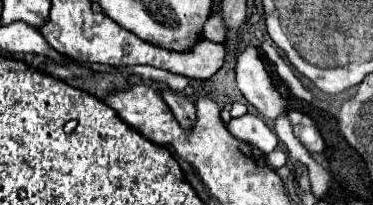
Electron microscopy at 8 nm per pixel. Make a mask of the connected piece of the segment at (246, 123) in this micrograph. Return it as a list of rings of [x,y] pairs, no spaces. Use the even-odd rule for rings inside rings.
[[[244,115],[240,119],[232,119],[230,123],[226,123],[228,129],[232,129],[230,133],[236,135],[240,141],[246,141],[258,149],[262,149],[262,153],[270,153],[276,149],[278,139],[272,133],[272,129],[256,115]]]

